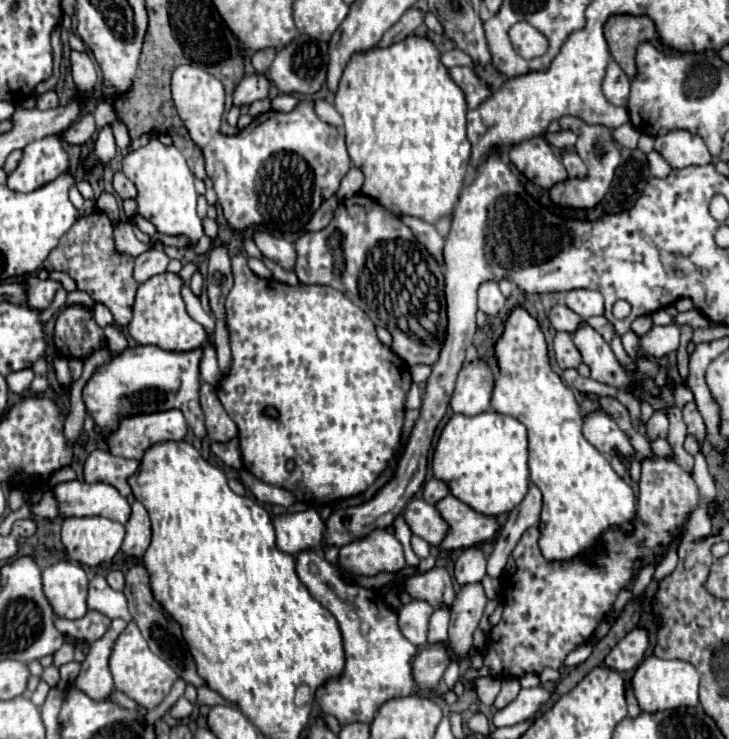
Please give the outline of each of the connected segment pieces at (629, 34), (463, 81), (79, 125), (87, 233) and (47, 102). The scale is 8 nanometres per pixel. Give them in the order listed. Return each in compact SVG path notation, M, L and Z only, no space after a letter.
M611 16L605 24L605 38L615 62L629 78L635 78L635 48L657 34L655 24L647 16Z
M455 66L455 68L449 70L449 76L451 76L451 78L455 80L455 84L459 84L459 88L463 90L469 108L477 108L477 106L491 94L491 88L487 88L487 86L483 84L483 80L473 72L473 68Z
M87 112L87 114L83 114L81 118L77 118L77 120L67 128L67 132L65 132L63 136L65 136L65 140L71 142L71 144L85 144L85 142L91 138L93 132L95 132L95 116L93 116L91 112Z
M97 210L91 216L81 216L69 232L61 238L59 246L43 262L47 272L57 270L75 278L77 288L85 290L95 302L107 306L115 318L115 324L125 328L133 318L133 300L137 292L137 282L133 280L133 258L115 252L113 244L113 224L109 218Z
M53 90L41 94L41 96L35 96L35 108L37 110L49 110L49 108L57 108L57 94Z

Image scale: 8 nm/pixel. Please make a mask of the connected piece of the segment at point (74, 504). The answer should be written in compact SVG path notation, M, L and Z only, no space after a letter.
M81 480L65 482L53 488L61 516L107 516L125 524L131 516L131 504L111 484L95 482L87 484Z

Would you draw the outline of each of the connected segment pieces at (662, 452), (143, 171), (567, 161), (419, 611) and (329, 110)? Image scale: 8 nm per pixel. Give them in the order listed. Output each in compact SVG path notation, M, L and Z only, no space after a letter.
M657 438L651 441L650 445L654 454L657 454L657 456L661 456L661 458L671 456L671 458L673 458L673 452L666 439Z
M159 140L133 150L123 158L125 176L137 186L137 206L139 214L149 220L159 234L167 236L187 236L189 246L195 246L203 236L201 218L197 216L197 192L193 184L193 174L175 146L165 146Z
M569 150L563 154L563 166L567 170L569 176L577 176L577 178L583 178L587 174L587 168L583 164L583 160L579 158L579 154L575 150Z
M411 600L409 604L403 604L399 608L399 630L411 644L415 646L427 644L427 626L431 612L433 606L421 600Z
M315 100L315 114L317 114L321 120L325 120L325 122L329 122L329 124L333 124L333 126L341 126L341 124L343 124L339 112L337 112L329 102L325 102L325 100Z

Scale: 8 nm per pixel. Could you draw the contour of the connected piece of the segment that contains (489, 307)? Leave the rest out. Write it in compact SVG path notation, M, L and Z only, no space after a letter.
M485 282L479 288L479 310L487 316L497 316L505 308L505 296L501 294L497 282Z

